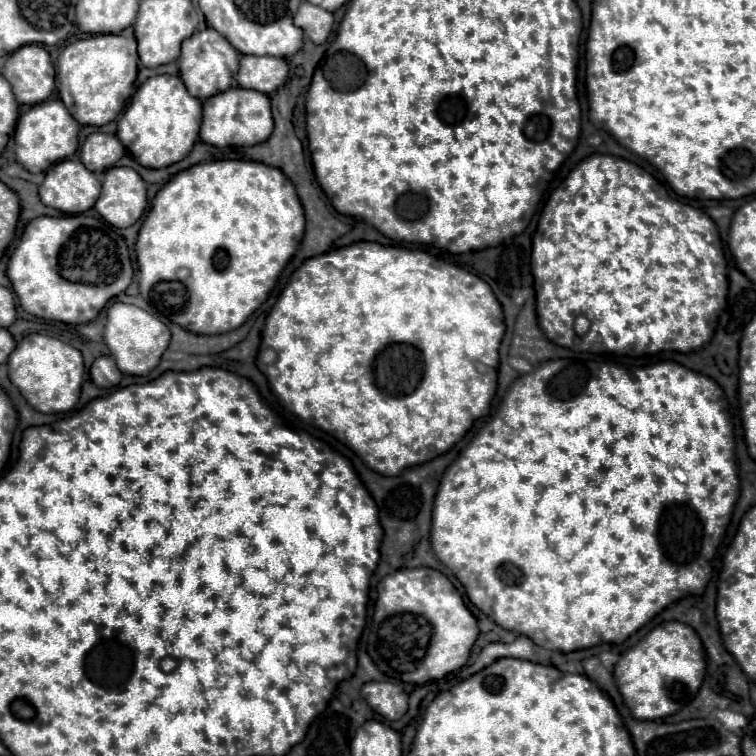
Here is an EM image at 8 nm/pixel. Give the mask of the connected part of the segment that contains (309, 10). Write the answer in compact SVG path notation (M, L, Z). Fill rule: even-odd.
M302 2L298 8L298 14L294 16L294 24L300 26L314 44L322 44L322 42L326 42L328 34L332 32L334 16L332 16L332 12L320 8L320 6Z

